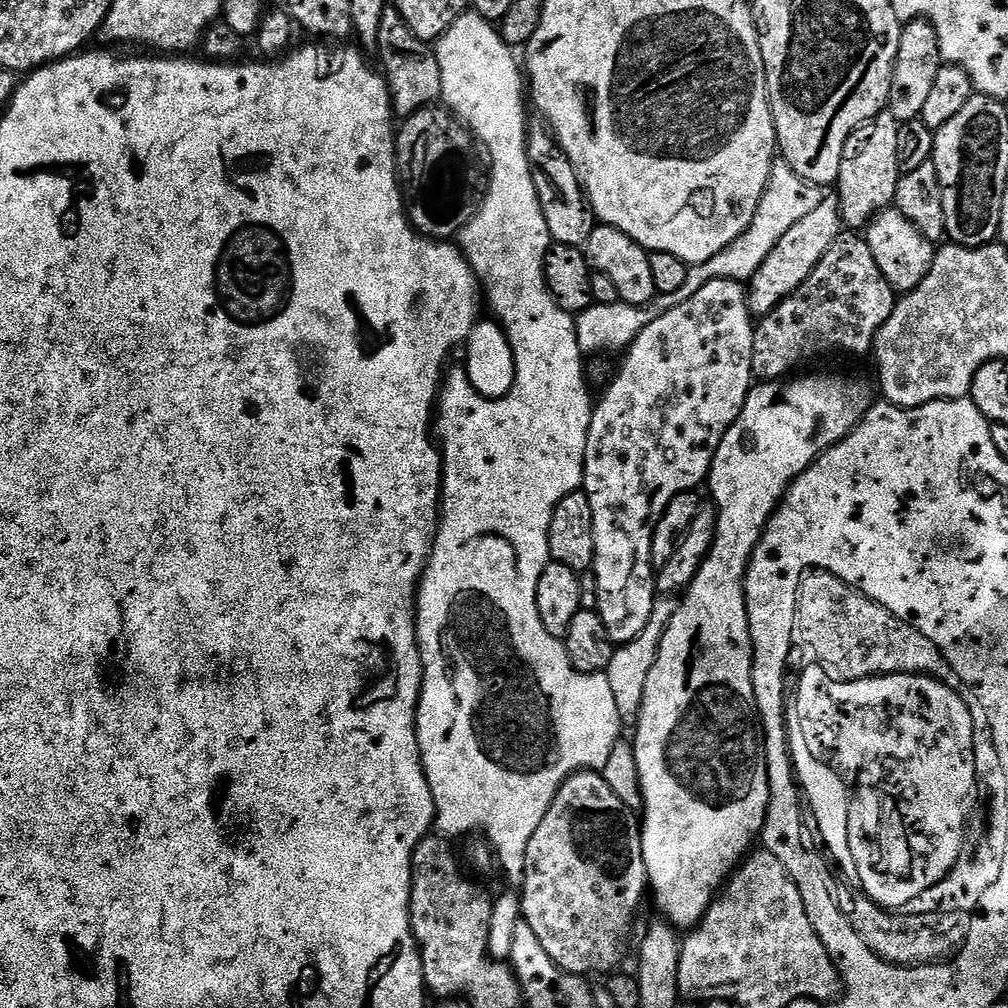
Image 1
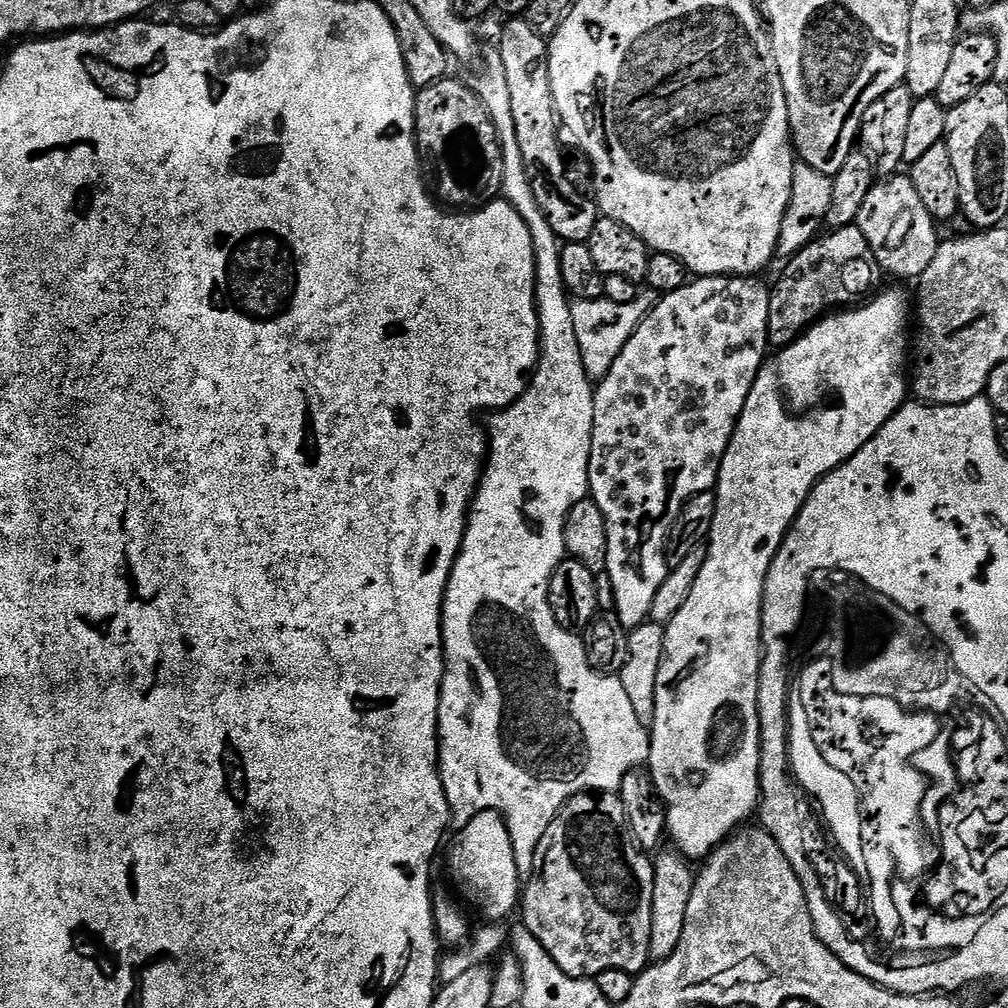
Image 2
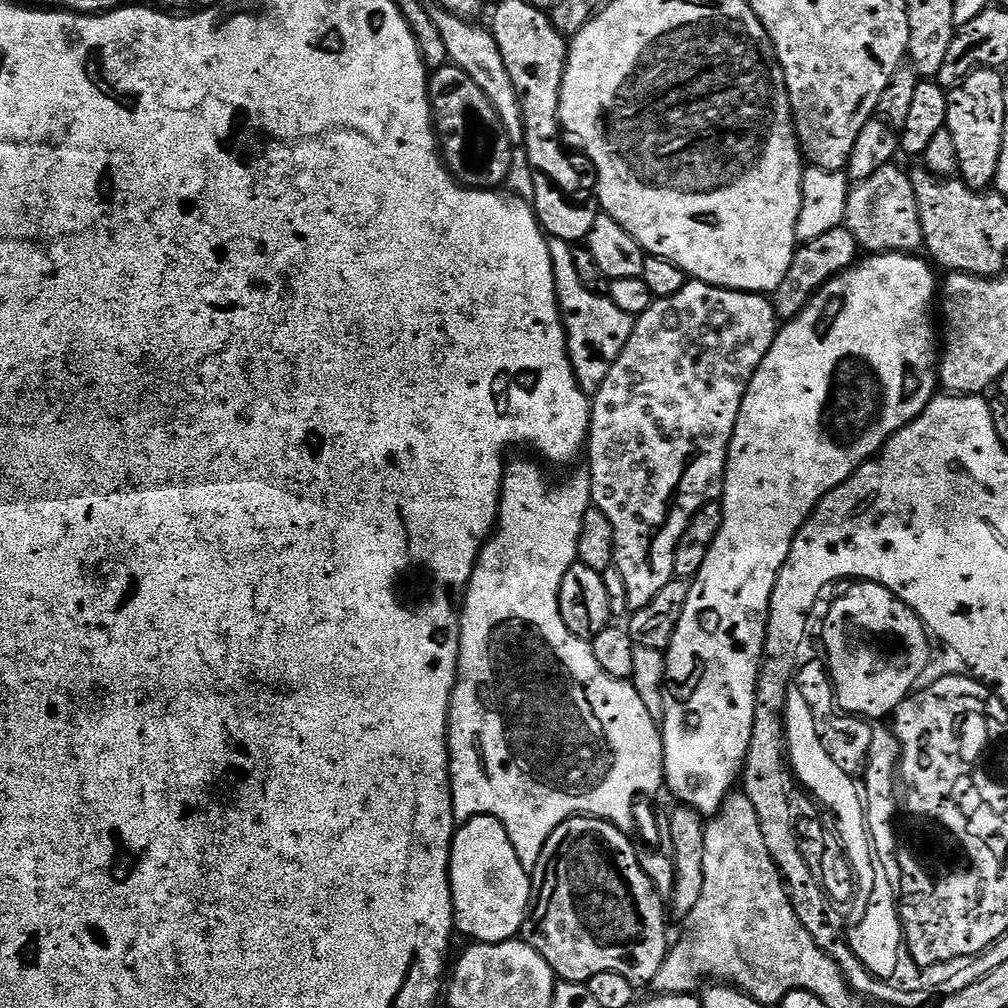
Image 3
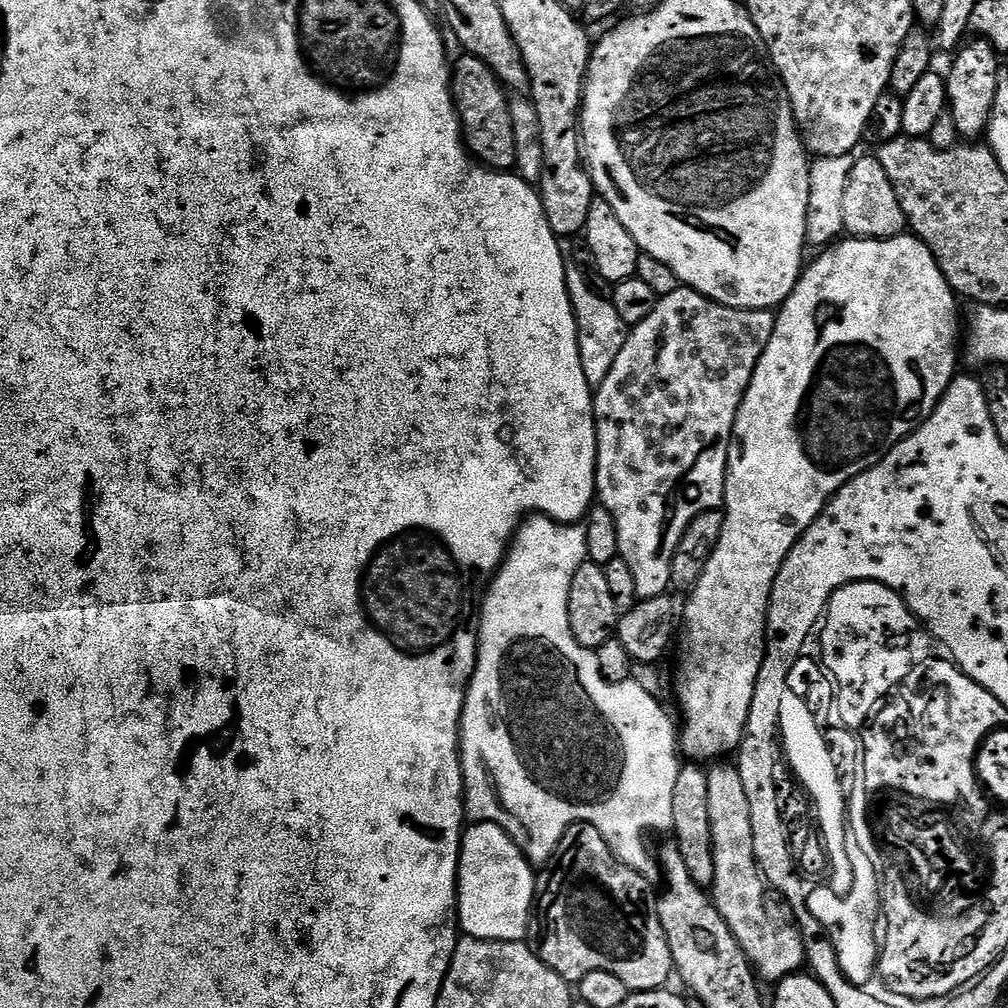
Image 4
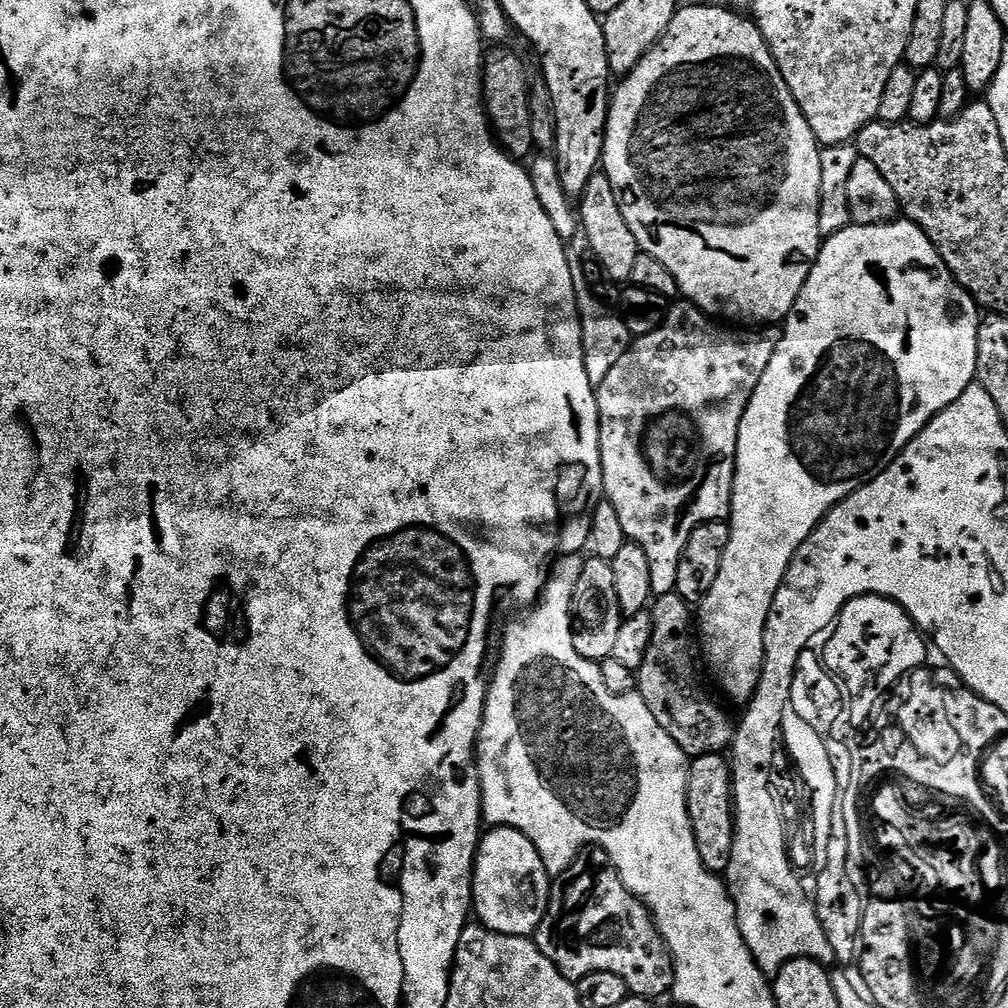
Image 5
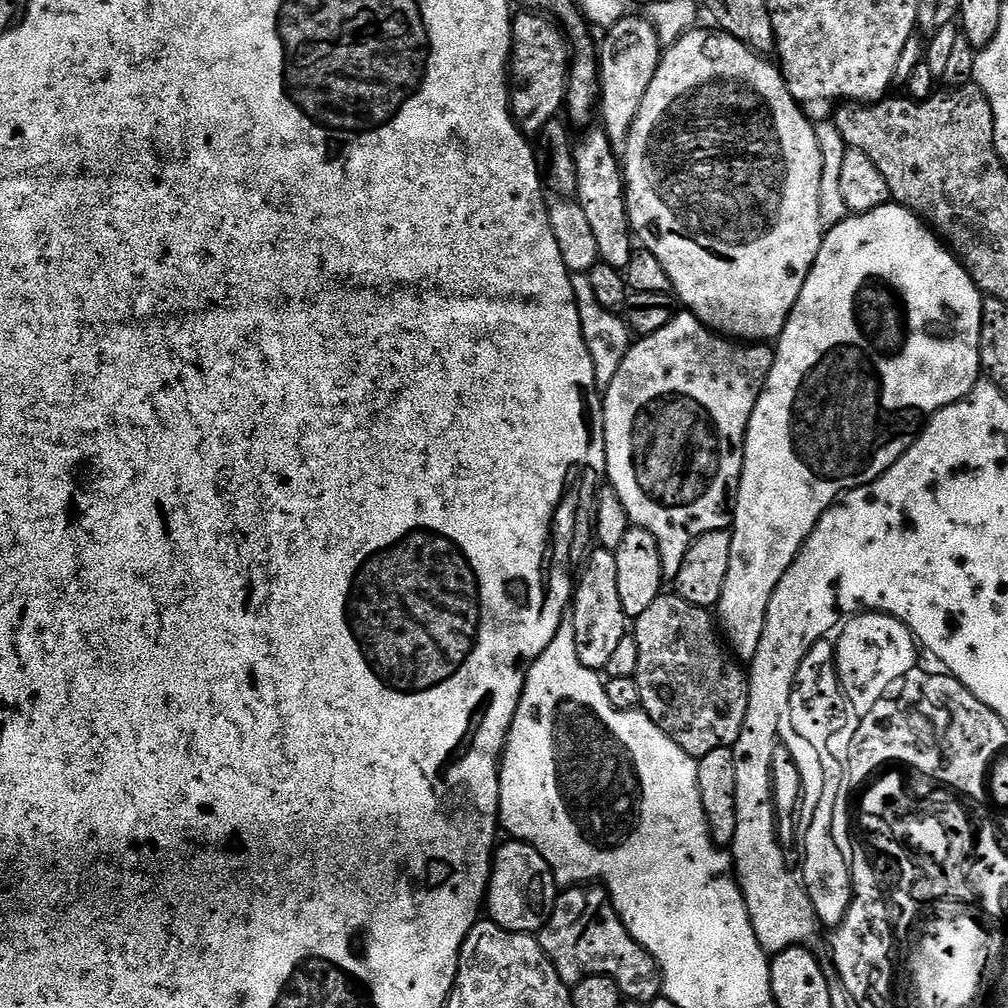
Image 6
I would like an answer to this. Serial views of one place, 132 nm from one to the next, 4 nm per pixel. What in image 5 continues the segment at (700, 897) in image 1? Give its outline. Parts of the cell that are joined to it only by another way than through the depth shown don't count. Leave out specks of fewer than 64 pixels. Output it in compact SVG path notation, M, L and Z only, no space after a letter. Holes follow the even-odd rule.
M897 218L887 224L854 224L843 228L838 234L827 237L820 245L820 253L790 310L788 319L783 321L782 335L770 366L762 374L758 386L748 403L748 409L738 430L738 450L736 451L736 477L732 487L732 510L730 527L732 533L722 558L722 570L710 594L698 605L698 644L702 656L708 659L714 675L720 679L724 692L739 706L747 705L756 693L756 687L764 665L764 627L774 602L778 586L782 586L786 570L794 554L810 538L810 534L822 523L828 511L857 492L864 484L869 484L882 470L886 470L898 458L901 450L946 406L950 406L969 388L976 378L978 362L978 330L982 319L981 309L971 294L952 278L946 262L938 250L926 238L917 224L907 218Z

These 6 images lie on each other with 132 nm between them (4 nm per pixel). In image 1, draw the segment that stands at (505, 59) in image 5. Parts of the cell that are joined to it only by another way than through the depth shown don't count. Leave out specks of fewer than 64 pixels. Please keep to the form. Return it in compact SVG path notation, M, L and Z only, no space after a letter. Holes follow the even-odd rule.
M433 106L418 110L399 125L396 138L396 174L402 185L402 195L408 221L419 235L432 242L448 242L459 237L460 232L480 212L488 194L489 177L486 168L476 157L477 141L463 120L447 107Z

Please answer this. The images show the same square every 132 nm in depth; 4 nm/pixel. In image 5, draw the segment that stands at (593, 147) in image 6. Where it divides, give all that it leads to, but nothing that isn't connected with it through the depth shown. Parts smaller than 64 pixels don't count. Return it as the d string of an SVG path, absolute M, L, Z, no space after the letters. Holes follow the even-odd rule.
M597 171L590 178L586 190L578 198L578 215L583 239L588 239L587 251L601 264L603 275L609 280L631 281L634 274L634 262L641 252L638 238L626 226L626 218L622 218L622 210L618 210L618 198L614 198L614 186L610 186L610 178L604 171Z

